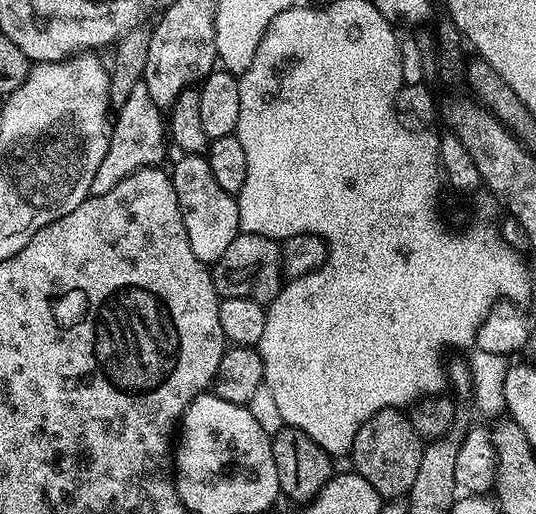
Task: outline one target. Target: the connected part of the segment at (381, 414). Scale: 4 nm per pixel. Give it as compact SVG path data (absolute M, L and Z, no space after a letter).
M383 408L373 414L357 430L357 438L349 445L355 471L367 479L369 486L383 498L403 498L408 495L421 465L425 441L417 434L410 415L399 408Z

